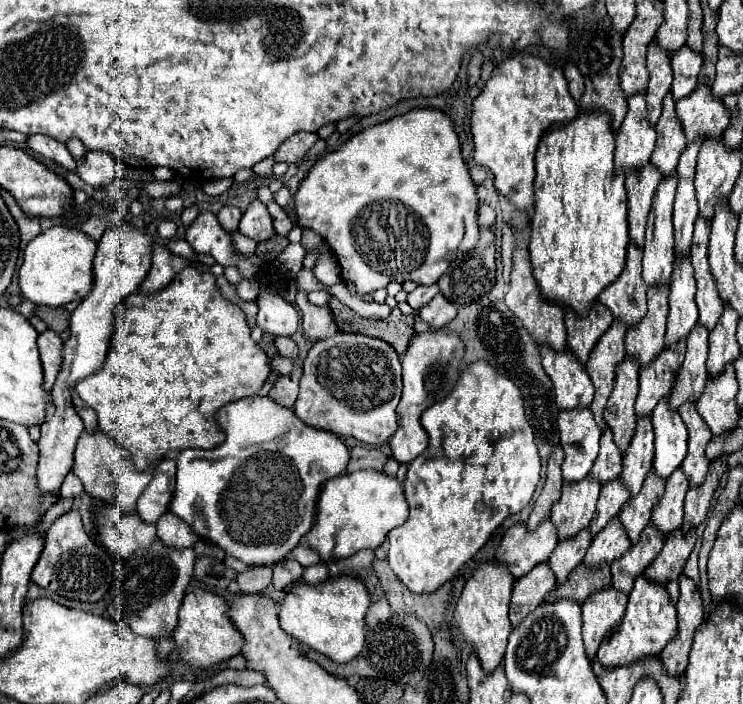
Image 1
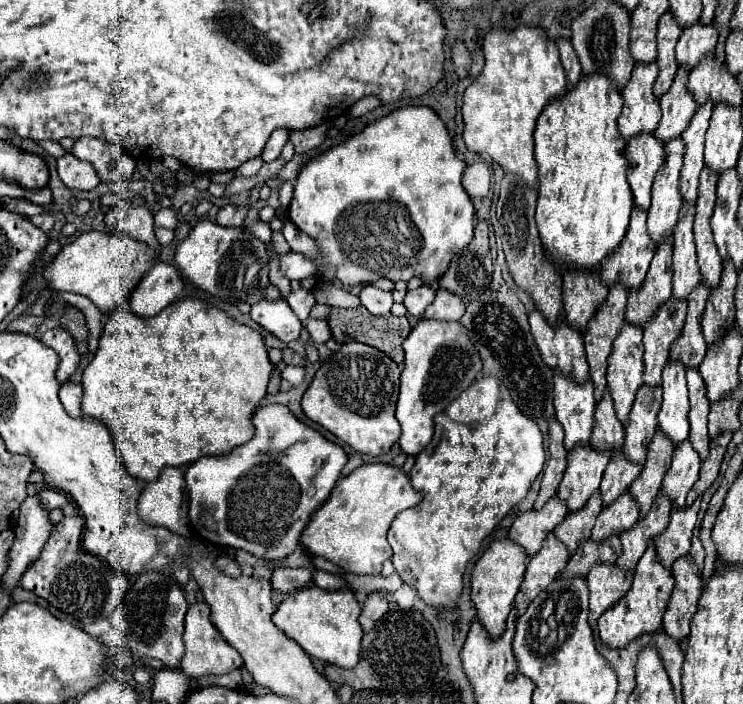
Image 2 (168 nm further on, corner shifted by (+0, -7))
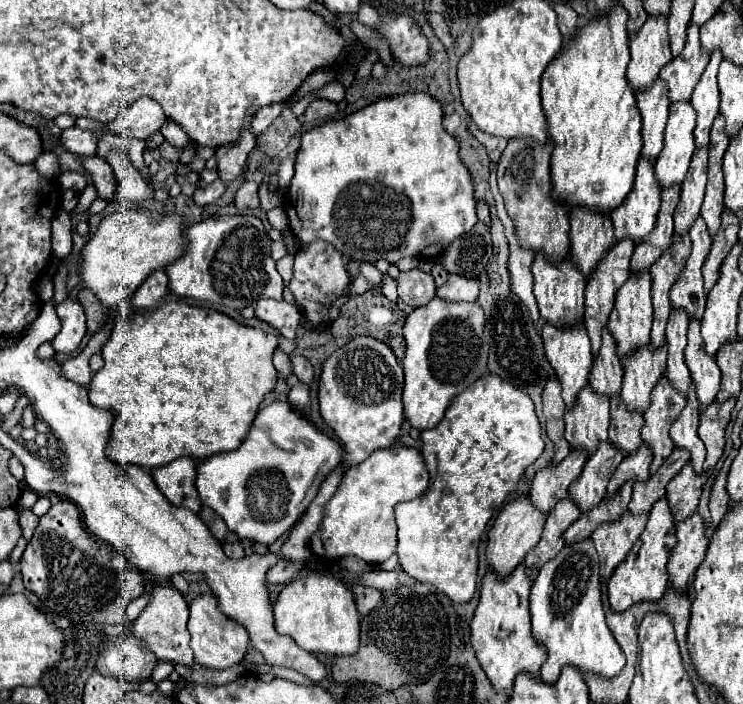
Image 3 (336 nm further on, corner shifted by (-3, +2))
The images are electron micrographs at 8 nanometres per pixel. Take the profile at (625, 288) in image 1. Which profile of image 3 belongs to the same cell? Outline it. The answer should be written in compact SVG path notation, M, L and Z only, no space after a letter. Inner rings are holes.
M638 161L636 181L630 197L622 203L620 209L610 215L614 223L614 235L618 241L632 239L636 245L642 243L654 229L660 209L660 189L654 181L654 165Z

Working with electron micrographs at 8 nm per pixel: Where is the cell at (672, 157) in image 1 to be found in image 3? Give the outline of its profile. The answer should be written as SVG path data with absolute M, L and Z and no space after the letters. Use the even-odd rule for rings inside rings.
M694 25L688 27L686 47L682 51L682 57L672 59L666 69L662 69L660 79L668 87L668 99L670 103L684 103L690 101L690 95L694 87L698 85L710 57L702 57L702 49L698 45L698 29Z

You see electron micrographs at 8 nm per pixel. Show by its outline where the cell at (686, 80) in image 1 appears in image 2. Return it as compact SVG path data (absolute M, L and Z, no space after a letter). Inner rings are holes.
M695 22L695 26L687 26L677 42L677 62L687 64L689 70L699 64L699 60L715 50L717 42L717 28L715 24L703 26L703 22Z

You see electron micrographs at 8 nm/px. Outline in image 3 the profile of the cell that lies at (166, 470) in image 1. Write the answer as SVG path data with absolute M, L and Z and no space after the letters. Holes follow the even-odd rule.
M180 457L162 469L152 469L152 479L162 495L174 505L200 513L202 503L196 491L196 463L190 457Z

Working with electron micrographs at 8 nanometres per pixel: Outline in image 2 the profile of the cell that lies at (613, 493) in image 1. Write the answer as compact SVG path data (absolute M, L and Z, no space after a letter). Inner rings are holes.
M619 450L619 454L611 454L611 460L607 464L607 470L603 472L601 482L603 506L611 504L619 494L623 494L639 476L639 472L641 468L635 466L635 462L627 462L627 458L623 458L623 450Z

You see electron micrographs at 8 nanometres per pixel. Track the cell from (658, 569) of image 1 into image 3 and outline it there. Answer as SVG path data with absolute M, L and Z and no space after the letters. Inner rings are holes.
M690 463L682 469L682 473L678 473L678 477L674 477L674 481L670 481L670 485L666 487L666 499L670 503L670 511L676 525L696 513L704 483L706 473L696 475L694 469L690 469Z

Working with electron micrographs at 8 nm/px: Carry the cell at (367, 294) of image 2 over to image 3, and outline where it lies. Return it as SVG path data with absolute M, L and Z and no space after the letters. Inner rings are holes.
M362 263L360 273L362 273L364 279L370 283L370 289L372 289L372 291L380 291L380 289L382 289L384 273L380 273L372 263Z

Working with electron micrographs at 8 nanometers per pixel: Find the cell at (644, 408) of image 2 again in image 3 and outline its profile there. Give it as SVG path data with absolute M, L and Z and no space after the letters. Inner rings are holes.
M650 345L632 357L630 363L624 361L624 383L622 383L622 401L624 405L644 415L652 401L652 391L656 383L666 373L666 345L658 353L650 353Z

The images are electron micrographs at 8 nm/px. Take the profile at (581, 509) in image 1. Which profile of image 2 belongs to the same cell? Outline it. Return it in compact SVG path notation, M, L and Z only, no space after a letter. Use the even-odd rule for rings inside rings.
M575 446L567 452L567 470L559 484L559 498L569 506L569 512L575 512L585 506L589 496L599 490L599 482L605 466L609 464L609 454L599 454L593 446Z

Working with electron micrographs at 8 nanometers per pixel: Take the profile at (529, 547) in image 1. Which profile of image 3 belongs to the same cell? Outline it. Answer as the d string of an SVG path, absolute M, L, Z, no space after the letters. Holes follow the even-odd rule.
M570 453L562 463L538 471L530 489L530 503L548 515L552 507L568 495L568 487L578 479L584 463L586 457L582 457L582 453Z

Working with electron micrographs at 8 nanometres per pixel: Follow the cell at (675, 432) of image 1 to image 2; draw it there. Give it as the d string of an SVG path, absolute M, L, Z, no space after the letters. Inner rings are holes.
M667 360L663 370L663 404L659 410L659 428L679 444L689 438L689 398L687 398L687 382L685 382L685 366L679 366L675 360Z

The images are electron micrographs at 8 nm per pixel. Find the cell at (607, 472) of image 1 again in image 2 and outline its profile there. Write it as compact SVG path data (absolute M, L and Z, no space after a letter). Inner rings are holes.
M609 390L603 392L603 398L595 408L595 430L591 434L591 444L597 450L613 450L623 446L623 424L617 420L613 398Z

